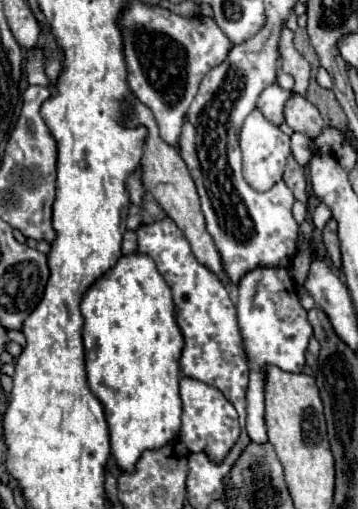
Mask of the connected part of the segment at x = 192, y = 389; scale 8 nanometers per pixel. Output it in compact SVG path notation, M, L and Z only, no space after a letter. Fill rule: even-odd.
M192 377L180 379L180 397L184 403L184 413L178 441L182 441L190 453L206 453L212 463L222 463L240 435L238 413L234 405L216 387Z

